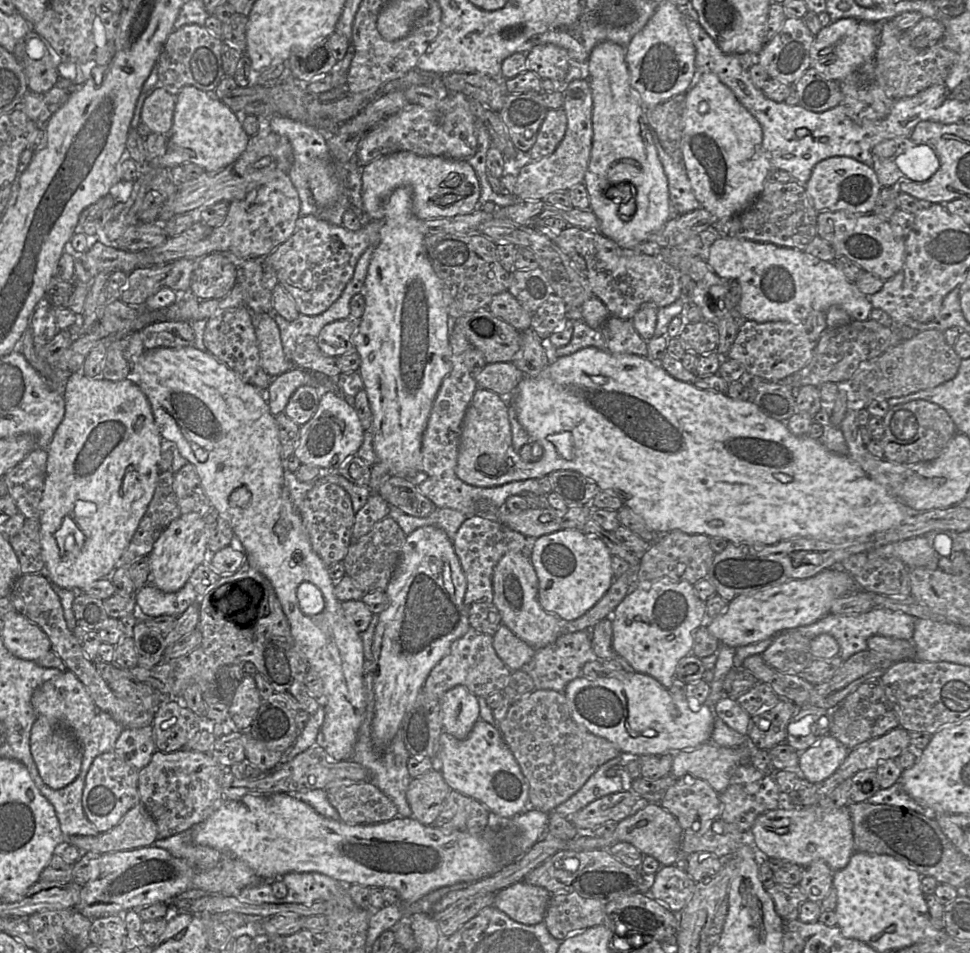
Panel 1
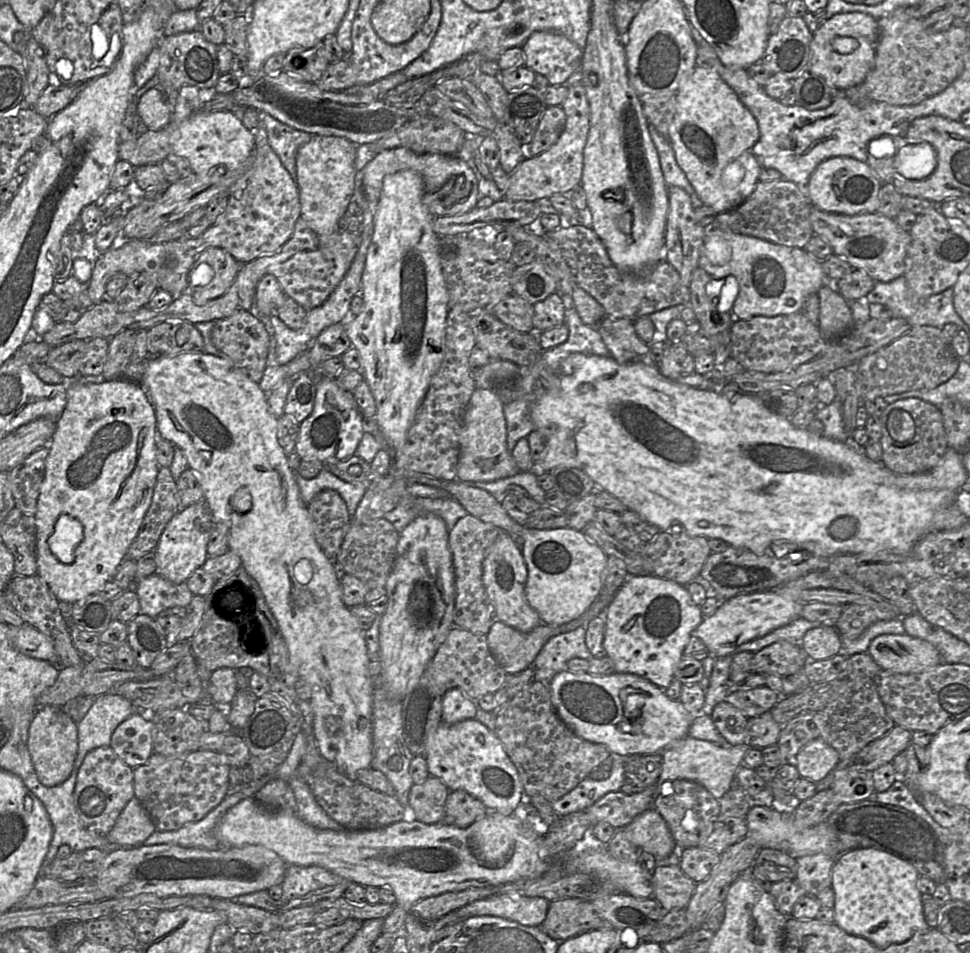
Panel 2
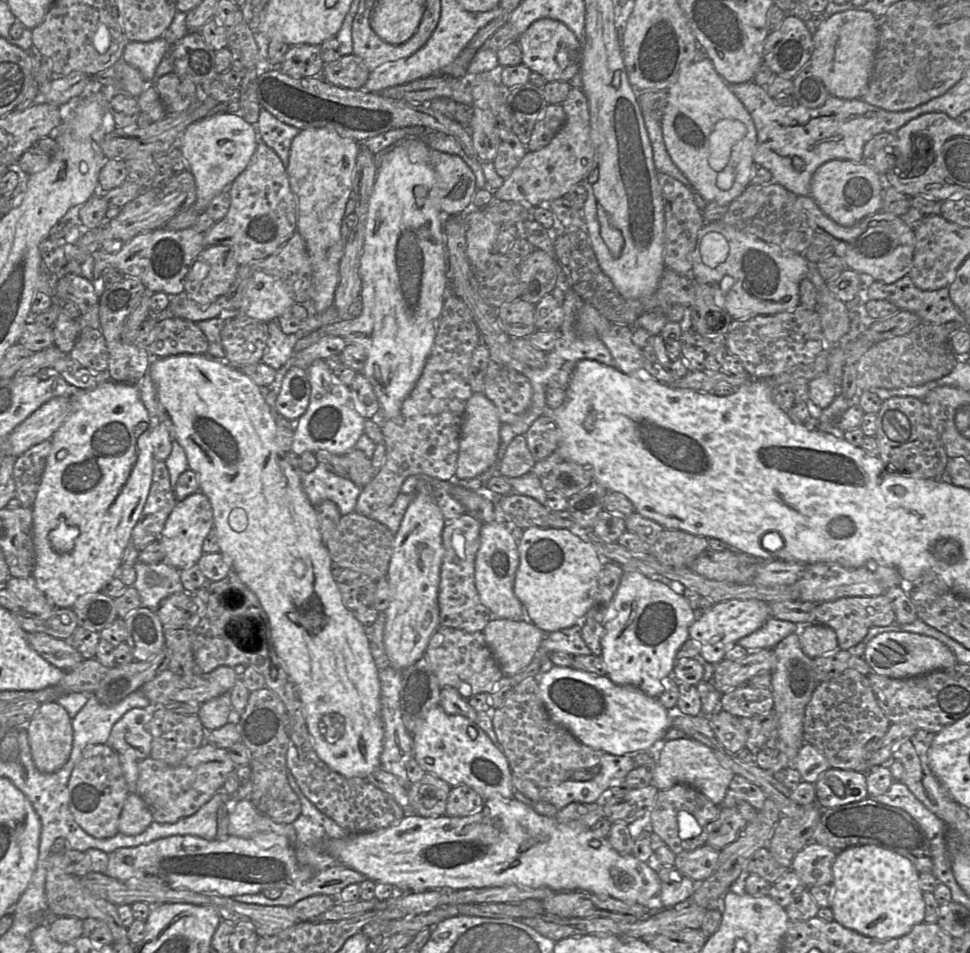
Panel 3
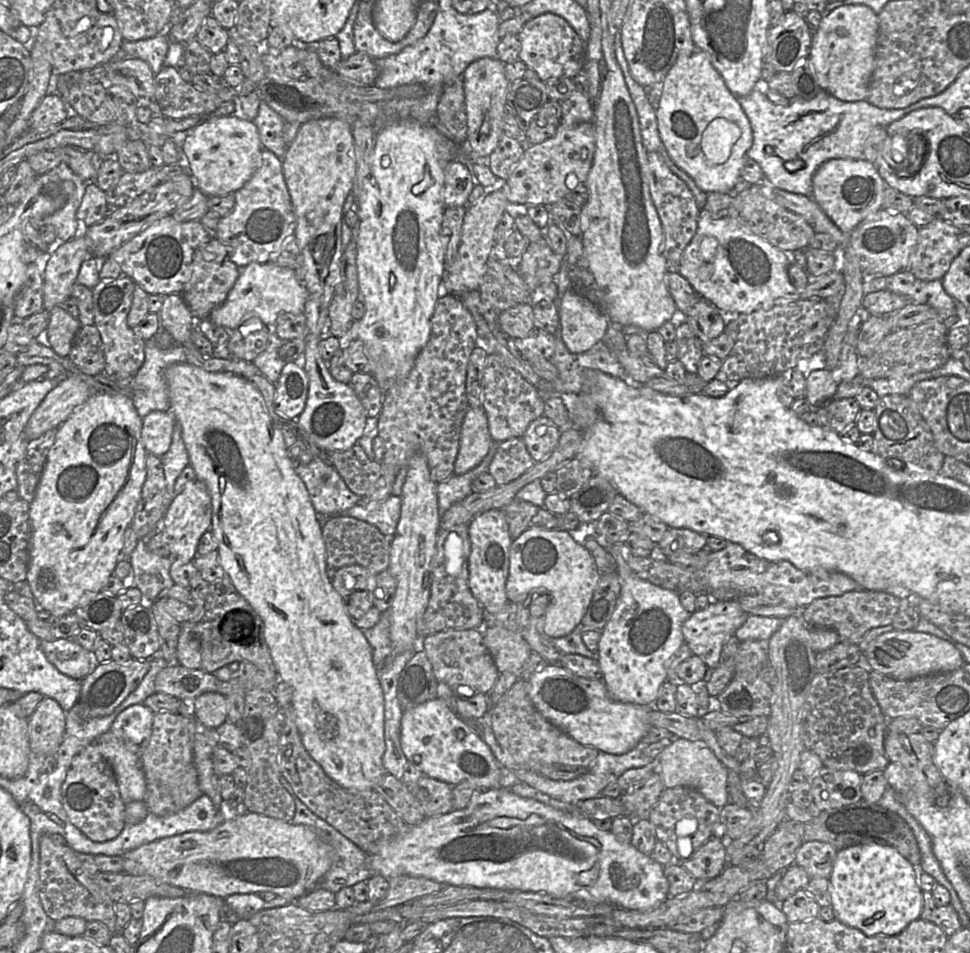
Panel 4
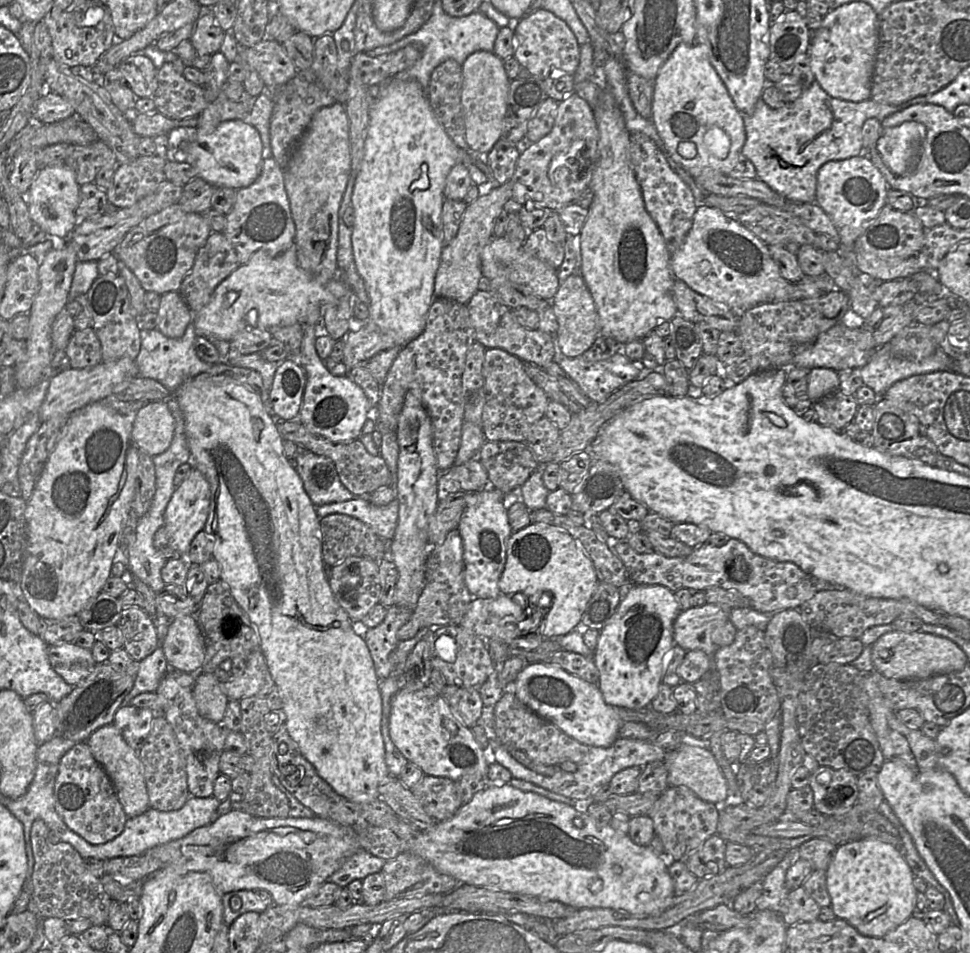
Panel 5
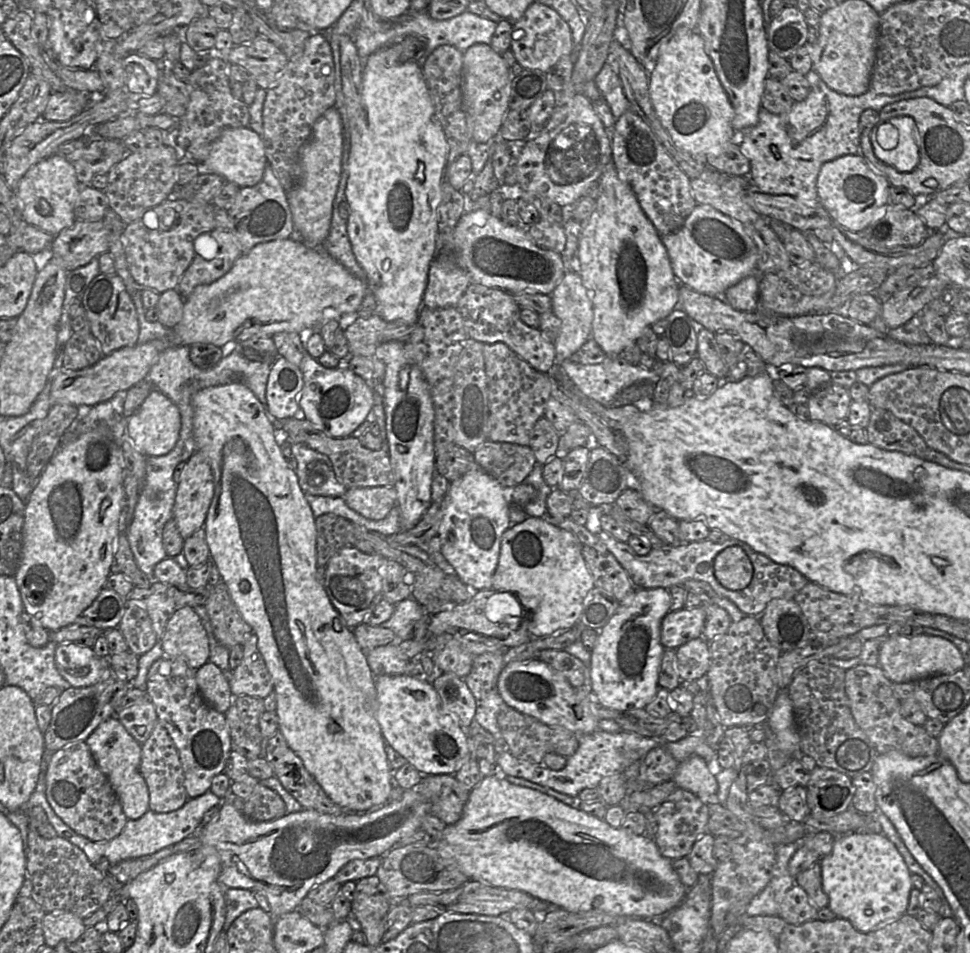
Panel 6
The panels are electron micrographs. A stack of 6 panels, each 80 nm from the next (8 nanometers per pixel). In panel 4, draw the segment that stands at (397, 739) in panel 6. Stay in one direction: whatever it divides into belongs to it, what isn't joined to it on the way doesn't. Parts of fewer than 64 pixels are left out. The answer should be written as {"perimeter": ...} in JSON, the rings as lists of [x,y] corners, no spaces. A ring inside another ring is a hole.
{"perimeter":[[[436,698],[404,711],[401,718],[400,742],[409,763],[415,765],[424,776],[429,776],[455,786],[462,781],[474,783],[481,789],[499,786],[499,769],[490,748],[455,711]]]}

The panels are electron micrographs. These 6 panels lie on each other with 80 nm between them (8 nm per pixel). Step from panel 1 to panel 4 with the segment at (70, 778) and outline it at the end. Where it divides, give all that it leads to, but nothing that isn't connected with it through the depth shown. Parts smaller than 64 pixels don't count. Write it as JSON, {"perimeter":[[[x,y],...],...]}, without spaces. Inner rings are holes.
{"perimeter":[[[44,697],[28,719],[30,750],[41,755],[57,751],[66,729],[66,712],[54,700]]]}

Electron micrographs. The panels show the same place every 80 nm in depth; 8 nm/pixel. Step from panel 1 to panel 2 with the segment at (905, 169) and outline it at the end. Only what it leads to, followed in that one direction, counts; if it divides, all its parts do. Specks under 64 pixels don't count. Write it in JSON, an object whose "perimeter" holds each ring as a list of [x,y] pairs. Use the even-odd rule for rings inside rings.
{"perimeter":[[[894,136],[896,155],[893,167],[909,180],[920,180],[929,176],[937,166],[935,149],[927,142],[908,144],[900,136]]]}

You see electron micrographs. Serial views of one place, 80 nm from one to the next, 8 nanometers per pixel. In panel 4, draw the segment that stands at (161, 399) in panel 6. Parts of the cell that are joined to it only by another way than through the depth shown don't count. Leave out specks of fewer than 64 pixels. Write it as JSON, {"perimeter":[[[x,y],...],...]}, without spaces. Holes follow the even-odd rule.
{"perimeter":[[[153,411],[143,418],[141,439],[148,453],[162,457],[170,448],[175,426],[170,412]]]}

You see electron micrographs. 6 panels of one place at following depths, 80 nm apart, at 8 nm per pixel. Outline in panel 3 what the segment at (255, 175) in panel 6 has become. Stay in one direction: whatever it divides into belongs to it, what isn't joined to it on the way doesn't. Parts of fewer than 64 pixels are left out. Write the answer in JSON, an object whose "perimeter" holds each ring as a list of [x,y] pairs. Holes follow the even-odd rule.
{"perimeter":[[[227,112],[206,117],[190,124],[178,139],[178,148],[187,163],[187,169],[194,177],[196,184],[196,201],[193,207],[203,213],[212,198],[220,192],[227,190],[229,185],[248,166],[257,146],[257,130],[254,125],[246,122],[237,114]]]}

